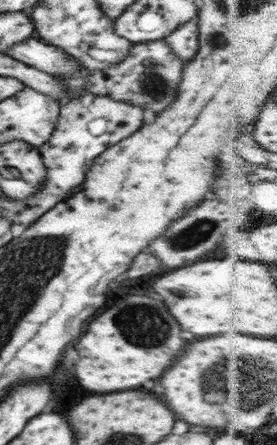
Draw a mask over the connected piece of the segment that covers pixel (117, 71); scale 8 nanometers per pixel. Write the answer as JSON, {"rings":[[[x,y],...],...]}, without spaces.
{"rings":[[[164,39],[145,41],[133,44],[128,56],[118,64],[107,68],[106,72],[88,70],[89,77],[87,77],[85,88],[89,94],[109,96],[115,101],[141,106],[143,110],[159,113],[175,101],[184,66],[184,61]]]}

